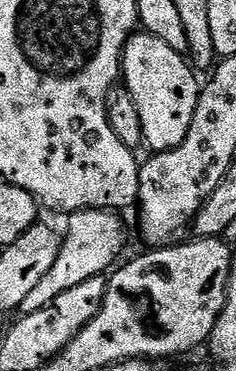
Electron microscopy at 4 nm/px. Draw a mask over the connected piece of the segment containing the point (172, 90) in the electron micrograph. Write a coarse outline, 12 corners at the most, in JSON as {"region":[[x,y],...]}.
{"region":[[136,32],[121,82],[152,151],[189,133],[201,89],[192,63]]}

